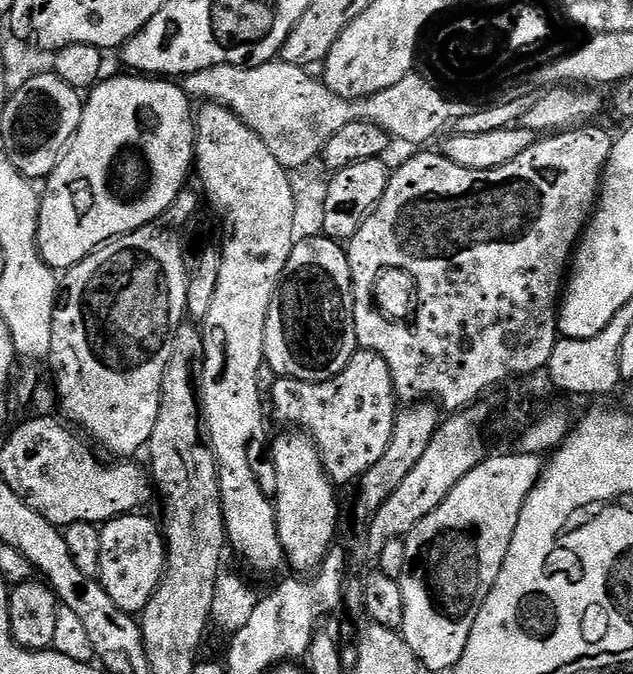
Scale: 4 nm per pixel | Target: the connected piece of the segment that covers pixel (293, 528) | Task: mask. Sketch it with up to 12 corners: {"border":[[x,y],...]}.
{"border":[[303,430],[272,444],[276,525],[293,573],[337,543],[337,485]]}

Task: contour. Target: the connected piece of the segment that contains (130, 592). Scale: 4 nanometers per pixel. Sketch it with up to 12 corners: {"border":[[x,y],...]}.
{"border":[[116,516],[100,528],[99,582],[119,610],[154,598],[161,525]]}

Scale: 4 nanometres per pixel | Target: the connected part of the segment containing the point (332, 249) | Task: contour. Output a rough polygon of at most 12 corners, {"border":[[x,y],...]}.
{"border":[[297,239],[265,365],[317,384],[358,345],[347,251]]}

